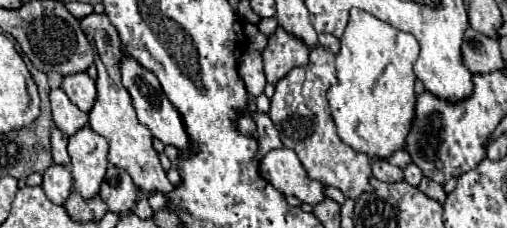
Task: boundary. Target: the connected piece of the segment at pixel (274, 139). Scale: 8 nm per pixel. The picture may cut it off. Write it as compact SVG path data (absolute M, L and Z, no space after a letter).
M256 111L256 113L252 113L252 117L254 117L256 125L258 125L258 145L260 145L260 149L258 149L258 159L260 159L260 157L266 155L270 149L280 148L282 143L280 143L280 137L278 137L278 131L276 131L274 123L270 121L270 117L268 117L266 113Z

